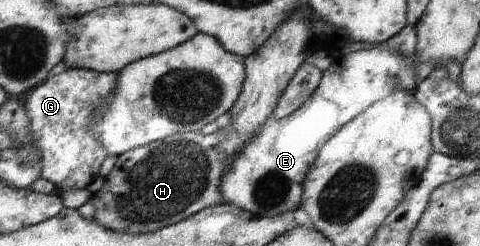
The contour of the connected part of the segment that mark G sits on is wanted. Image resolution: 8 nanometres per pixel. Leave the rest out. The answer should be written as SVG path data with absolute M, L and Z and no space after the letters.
M69 68L49 77L29 92L25 100L31 118L31 144L41 156L41 178L55 184L58 192L87 188L109 156L107 148L95 138L95 122L109 110L117 86L116 73L101 73L87 68Z

